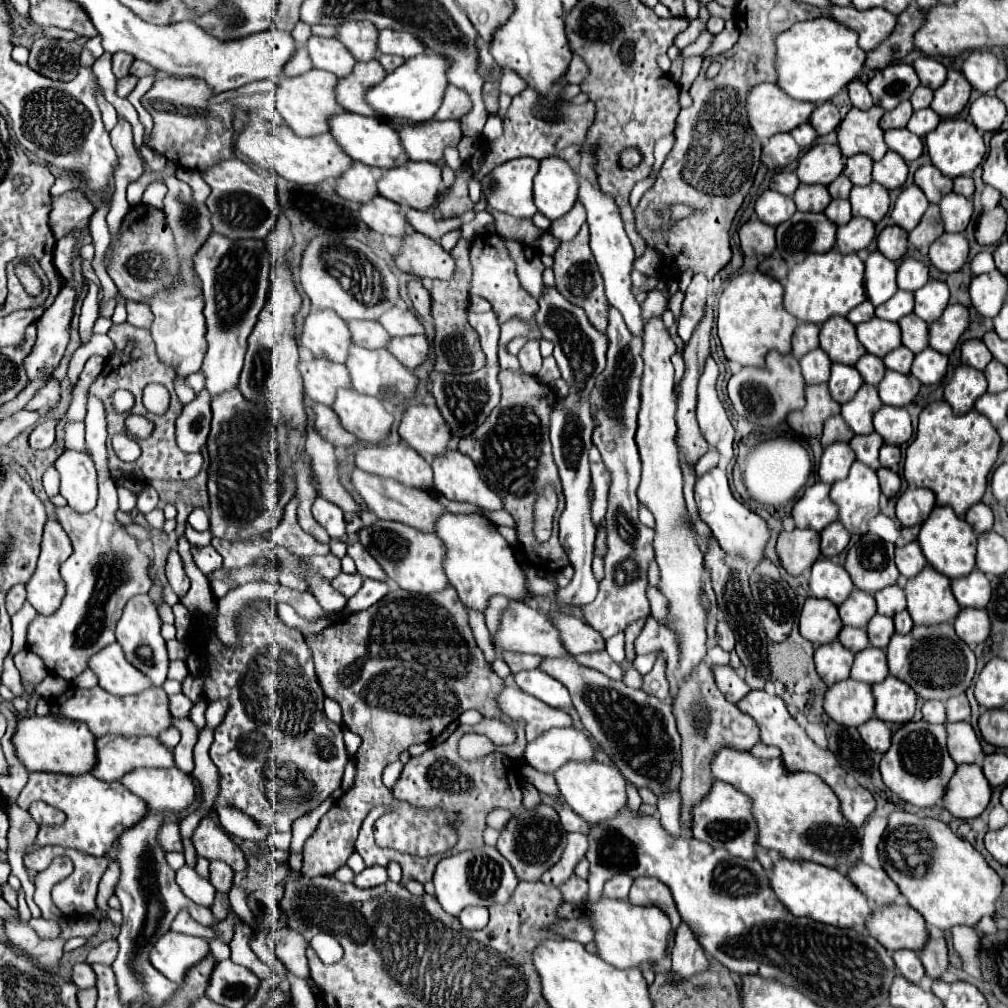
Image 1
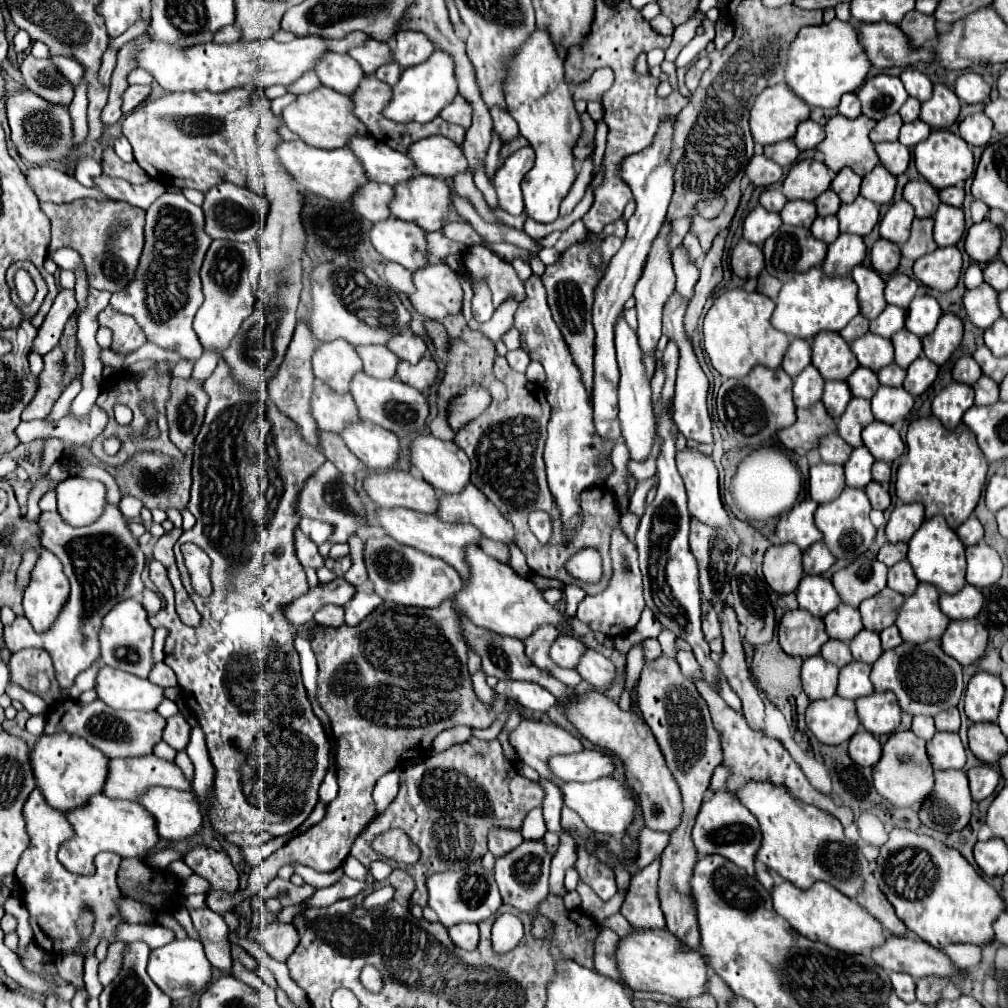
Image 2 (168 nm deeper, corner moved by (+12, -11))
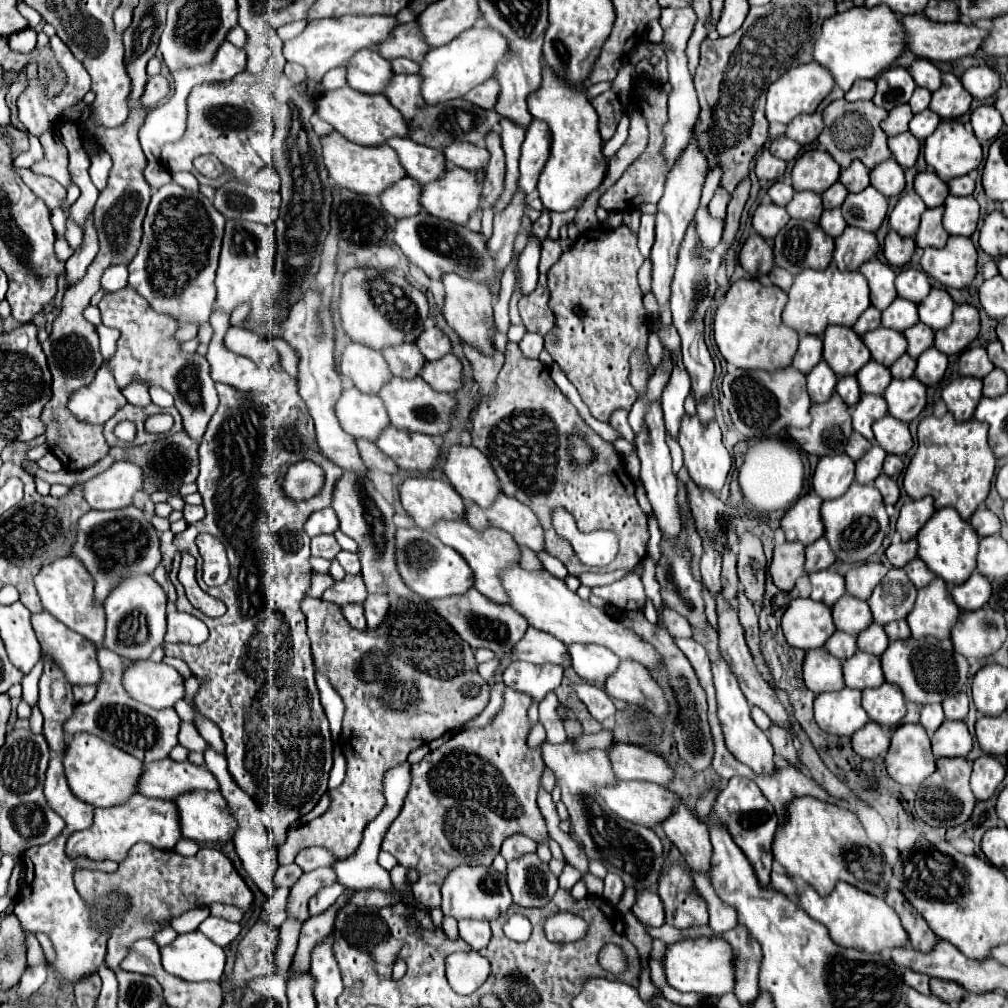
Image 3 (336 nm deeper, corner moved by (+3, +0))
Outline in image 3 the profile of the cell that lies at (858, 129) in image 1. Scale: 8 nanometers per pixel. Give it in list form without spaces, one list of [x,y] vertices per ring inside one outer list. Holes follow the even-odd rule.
[[[845,99],[833,101],[825,111],[825,129],[819,135],[819,145],[841,165],[841,169],[849,167],[853,159],[863,161],[869,169],[879,165],[881,161],[891,157],[891,151],[887,147],[887,135],[881,131],[879,123],[887,117],[887,111],[877,107],[873,101],[855,101],[849,103]]]

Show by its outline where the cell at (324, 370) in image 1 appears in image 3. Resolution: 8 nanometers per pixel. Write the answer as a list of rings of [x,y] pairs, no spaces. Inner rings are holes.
[[[343,387],[341,397],[335,403],[335,413],[349,435],[365,437],[369,441],[375,441],[379,431],[389,425],[381,399],[377,399],[377,395],[361,393],[355,387]]]

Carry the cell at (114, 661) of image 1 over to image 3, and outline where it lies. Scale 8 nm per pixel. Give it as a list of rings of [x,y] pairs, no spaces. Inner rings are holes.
[[[153,661],[127,665],[123,671],[123,687],[135,701],[153,709],[173,707],[185,695],[183,677],[173,667]]]

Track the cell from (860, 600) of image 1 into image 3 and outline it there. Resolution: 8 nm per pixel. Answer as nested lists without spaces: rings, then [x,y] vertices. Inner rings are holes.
[[[843,595],[833,605],[833,621],[839,631],[845,631],[849,635],[859,635],[873,623],[867,601],[861,601],[853,595]]]

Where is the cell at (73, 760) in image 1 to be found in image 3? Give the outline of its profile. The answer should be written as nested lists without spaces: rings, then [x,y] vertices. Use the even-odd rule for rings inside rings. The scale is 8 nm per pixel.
[[[75,733],[73,737],[67,739],[63,753],[63,767],[69,789],[77,799],[93,807],[113,807],[117,803],[125,803],[125,799],[135,793],[137,775],[141,775],[143,763],[133,755],[119,751],[119,747],[113,747],[107,741],[97,739],[95,735]]]

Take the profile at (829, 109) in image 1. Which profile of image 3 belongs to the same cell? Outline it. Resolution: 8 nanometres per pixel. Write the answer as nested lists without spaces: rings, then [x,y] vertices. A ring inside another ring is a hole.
[[[821,113],[797,115],[797,119],[793,119],[793,123],[787,125],[787,137],[797,139],[797,143],[801,143],[801,145],[809,145],[819,137],[823,127],[825,125],[823,125]]]

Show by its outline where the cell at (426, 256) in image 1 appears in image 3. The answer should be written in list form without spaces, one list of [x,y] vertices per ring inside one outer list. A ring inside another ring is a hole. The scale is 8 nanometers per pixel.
[[[443,273],[441,281],[445,287],[445,301],[443,301],[441,313],[447,319],[447,323],[455,329],[455,333],[463,341],[473,343],[473,347],[477,347],[479,351],[489,351],[489,345],[493,343],[493,331],[495,331],[493,297],[489,293],[489,287],[475,279],[461,277],[457,273]]]

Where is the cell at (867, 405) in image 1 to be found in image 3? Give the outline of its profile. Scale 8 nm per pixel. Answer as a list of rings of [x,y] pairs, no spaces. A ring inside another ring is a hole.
[[[861,395],[861,401],[851,409],[853,429],[873,443],[875,437],[871,425],[883,415],[887,415],[887,403],[881,395]]]

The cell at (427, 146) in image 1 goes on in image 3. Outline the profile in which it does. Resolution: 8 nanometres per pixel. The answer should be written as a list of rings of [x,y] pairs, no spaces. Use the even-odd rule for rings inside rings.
[[[457,141],[443,147],[443,155],[449,165],[457,165],[467,171],[477,171],[489,161],[489,151],[485,151],[485,147],[477,147],[467,141]]]

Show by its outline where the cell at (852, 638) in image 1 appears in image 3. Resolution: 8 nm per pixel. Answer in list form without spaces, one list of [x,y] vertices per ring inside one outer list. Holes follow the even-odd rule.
[[[835,631],[831,635],[831,639],[825,643],[825,649],[831,655],[835,655],[837,659],[845,661],[857,651],[857,637],[849,635],[849,633],[843,633],[843,631]]]

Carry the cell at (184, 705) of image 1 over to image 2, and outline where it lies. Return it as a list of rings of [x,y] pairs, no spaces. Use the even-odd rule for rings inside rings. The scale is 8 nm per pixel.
[[[176,714],[166,720],[166,730],[164,730],[164,742],[172,746],[174,750],[186,750],[190,738],[190,726],[182,718],[182,714]]]

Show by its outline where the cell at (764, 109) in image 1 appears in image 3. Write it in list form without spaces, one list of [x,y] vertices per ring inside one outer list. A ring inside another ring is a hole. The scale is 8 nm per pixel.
[[[805,63],[801,67],[789,69],[785,75],[781,75],[781,79],[769,85],[767,105],[765,105],[767,121],[789,125],[791,119],[795,119],[799,113],[815,113],[815,109],[829,95],[833,85],[835,85],[833,77],[823,67],[817,67],[817,63]]]

